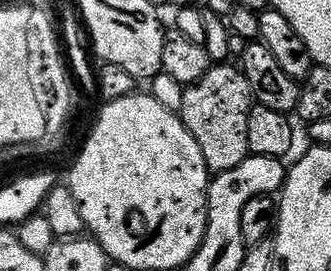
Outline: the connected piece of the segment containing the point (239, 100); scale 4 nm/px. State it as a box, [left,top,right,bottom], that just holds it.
[179,63,254,174]

